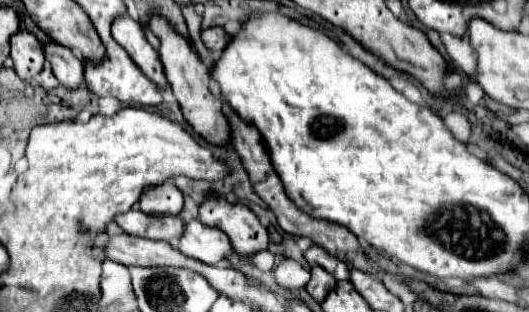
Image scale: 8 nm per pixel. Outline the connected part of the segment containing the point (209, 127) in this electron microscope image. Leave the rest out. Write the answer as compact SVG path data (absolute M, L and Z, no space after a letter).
M151 16L149 30L161 40L159 56L161 56L161 62L163 62L169 86L171 86L173 94L177 96L179 104L181 104L183 118L209 144L213 144L213 146L227 146L227 144L231 144L231 130L229 130L229 120L223 114L223 100L209 92L209 80L211 80L209 78L209 68L197 58L197 54L191 50L189 42L183 36L179 36L165 18Z

